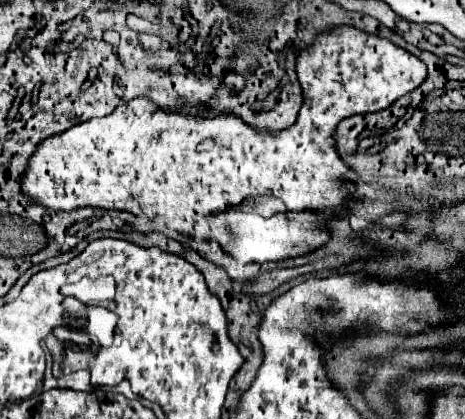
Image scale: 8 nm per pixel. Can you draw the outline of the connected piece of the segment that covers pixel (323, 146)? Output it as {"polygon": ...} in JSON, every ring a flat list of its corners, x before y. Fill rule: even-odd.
{"polygon":[[333,26,331,30,321,32,311,46,299,52,297,78,301,80,303,106,295,126,279,132,277,136,257,132,237,116,221,114,189,118,187,114,165,114,149,98,135,98,105,118,93,118,65,130,63,134,43,140,31,156,29,170,23,176,23,194,53,210,69,212,83,206,127,210,141,220,163,228,163,234,179,234,183,238,213,240,217,230,225,230,223,250,239,264,277,262,307,254,317,244,329,240,329,234,323,230,325,218,343,204,345,196,353,188,353,182,345,180,349,168,341,162,335,152,335,140,331,140,335,126,347,116,385,110,401,96,413,92,415,86,425,82,427,66,393,42,375,38,375,34,367,34,351,26],[263,192,271,192,281,198,287,210,277,212,271,218,243,210,247,198,261,196]]}

